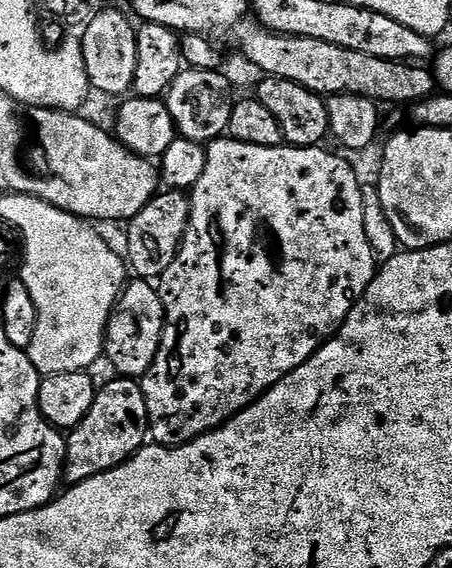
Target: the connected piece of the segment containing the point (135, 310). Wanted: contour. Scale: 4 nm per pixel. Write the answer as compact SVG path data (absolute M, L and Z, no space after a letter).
M137 278L126 283L117 305L109 315L109 325L105 331L104 355L118 368L125 378L141 378L155 362L155 354L161 345L161 335L165 329L165 307L161 293L153 288L148 279Z

